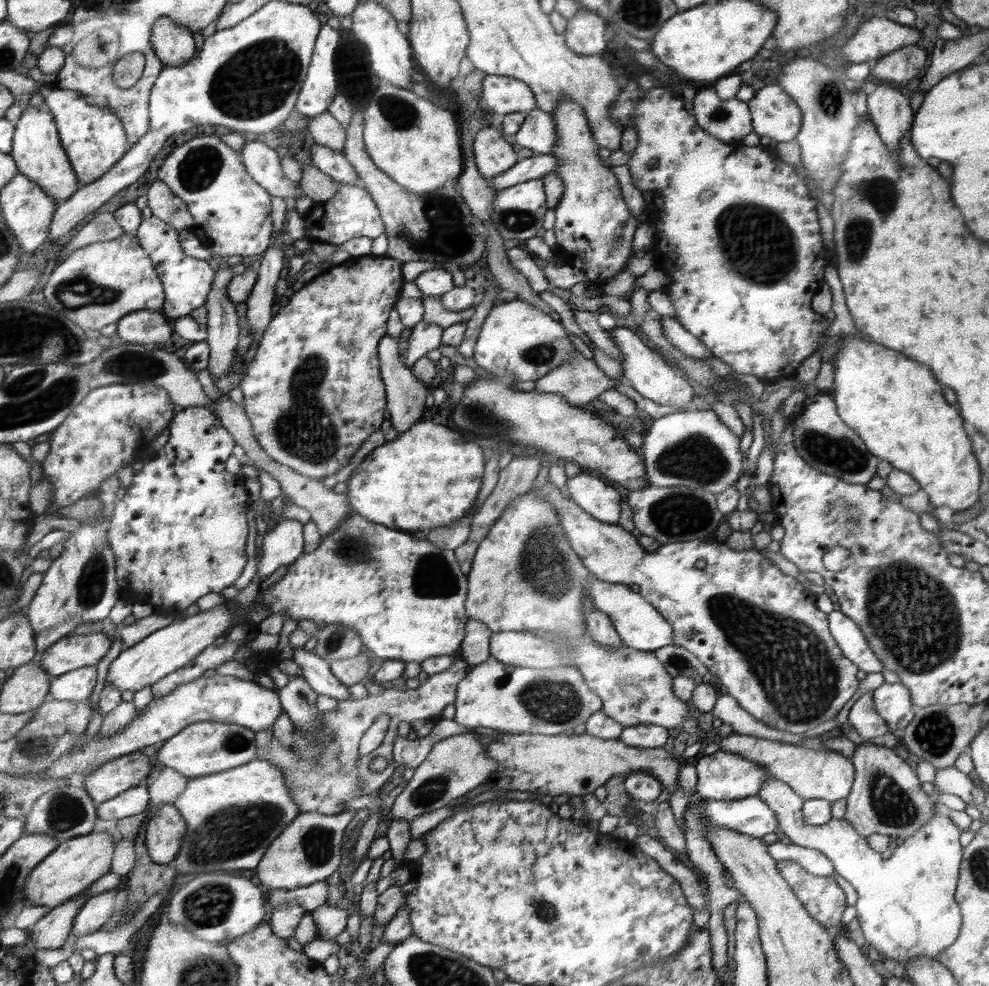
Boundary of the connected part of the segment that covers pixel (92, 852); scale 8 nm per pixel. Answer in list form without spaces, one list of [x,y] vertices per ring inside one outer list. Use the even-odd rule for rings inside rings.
[[[95,829],[82,836],[65,839],[52,854],[38,864],[37,868],[34,868],[33,872],[30,872],[28,880],[25,882],[28,904],[32,901],[34,905],[54,908],[80,895],[90,886],[95,887],[97,881],[103,879],[112,870],[116,844],[115,832],[101,829]]]

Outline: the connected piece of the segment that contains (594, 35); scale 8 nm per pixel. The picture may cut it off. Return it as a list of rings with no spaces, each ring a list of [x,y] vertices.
[[[584,9],[569,19],[563,35],[569,49],[574,53],[588,56],[588,54],[604,54],[606,48],[604,30],[606,24],[600,18],[600,14]]]

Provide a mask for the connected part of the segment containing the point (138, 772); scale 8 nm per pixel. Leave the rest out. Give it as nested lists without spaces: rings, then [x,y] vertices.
[[[140,750],[98,767],[92,775],[87,776],[85,789],[92,802],[100,805],[129,788],[148,782],[152,776],[150,760]]]

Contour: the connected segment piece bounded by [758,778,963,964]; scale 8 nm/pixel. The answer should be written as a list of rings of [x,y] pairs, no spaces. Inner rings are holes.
[[[768,779],[761,786],[758,797],[776,813],[778,821],[776,829],[782,838],[798,846],[814,848],[825,854],[832,861],[835,873],[854,887],[858,894],[855,906],[867,946],[872,945],[886,959],[890,958],[900,964],[907,964],[915,956],[927,956],[938,960],[939,954],[958,938],[962,915],[955,899],[955,890],[963,857],[963,847],[959,841],[962,832],[948,818],[947,811],[938,803],[932,802],[933,816],[929,822],[910,838],[901,840],[895,855],[884,859],[868,844],[867,838],[858,834],[858,831],[855,831],[855,828],[844,817],[839,820],[830,819],[821,825],[806,824],[800,816],[804,800],[796,796],[792,787],[780,780]]]

